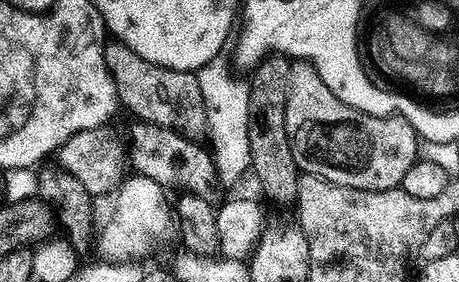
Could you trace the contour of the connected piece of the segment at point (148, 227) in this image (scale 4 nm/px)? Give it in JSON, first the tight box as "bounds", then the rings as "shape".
{"bounds":[96,173,178,266],"shape":[[[140,173],[127,175],[115,191],[114,208],[106,224],[103,226],[100,234],[97,233],[98,244],[96,250],[97,256],[105,263],[119,264],[126,266],[135,264],[134,262],[142,260],[166,247],[178,234],[178,226],[175,222],[175,213],[171,201],[167,200],[167,191],[160,184],[154,182],[152,178],[146,178]]]}

